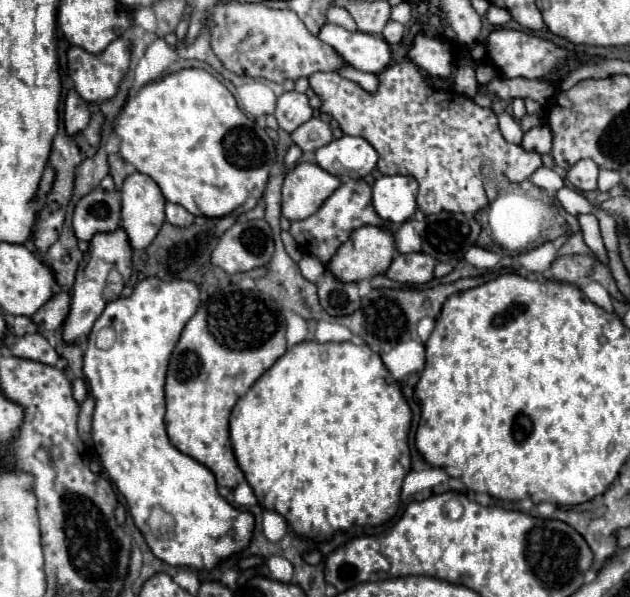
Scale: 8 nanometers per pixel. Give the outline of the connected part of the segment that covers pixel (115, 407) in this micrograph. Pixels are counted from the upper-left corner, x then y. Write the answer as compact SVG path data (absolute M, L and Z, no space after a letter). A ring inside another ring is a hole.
M157 277L143 279L129 297L119 297L109 301L101 317L95 321L93 331L87 339L83 355L83 373L89 385L89 395L95 399L93 413L93 443L95 451L101 455L109 479L117 485L125 497L135 525L145 535L151 551L169 565L185 565L193 569L213 569L221 559L243 549L251 541L253 515L231 507L219 493L215 477L199 461L183 455L175 449L165 433L165 373L169 365L171 351L179 341L185 323L195 315L199 307L199 285L193 281L173 279L161 281ZM103 327L113 327L117 331L117 341L111 349L97 349L95 335ZM153 509L161 509L161 519L153 519Z

